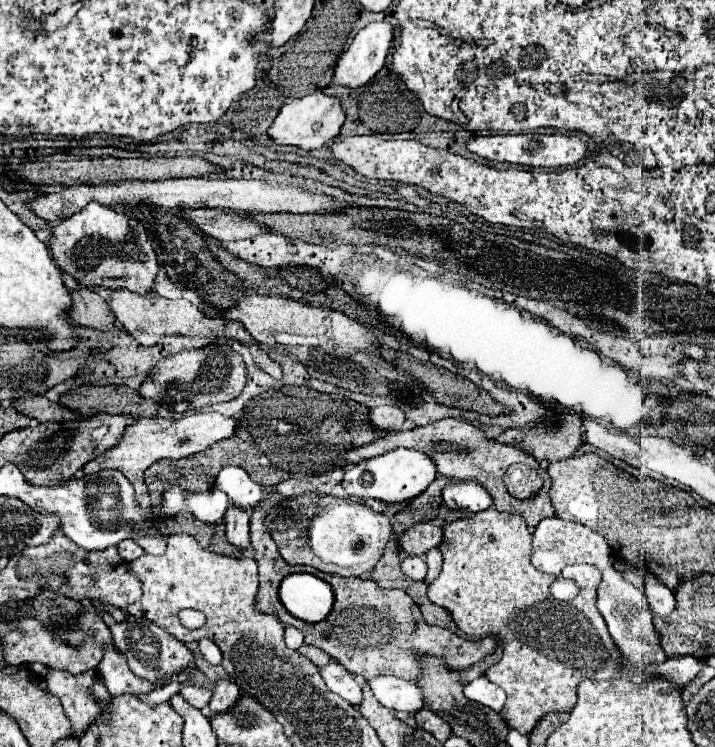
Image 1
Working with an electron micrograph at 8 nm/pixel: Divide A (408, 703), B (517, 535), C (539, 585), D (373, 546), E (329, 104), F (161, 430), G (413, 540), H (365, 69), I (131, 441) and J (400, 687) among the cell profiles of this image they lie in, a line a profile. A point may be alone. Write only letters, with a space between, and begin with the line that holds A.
A J
B C
D
E
F I
G
H

